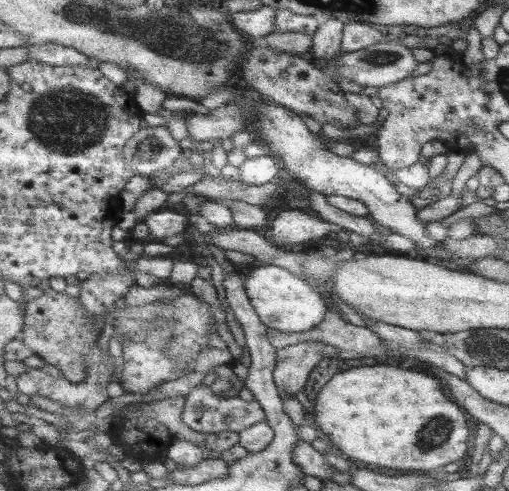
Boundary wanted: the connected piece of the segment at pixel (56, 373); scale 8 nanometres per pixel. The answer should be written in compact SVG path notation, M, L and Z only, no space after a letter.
M97 338L96 348L88 355L88 376L85 381L75 383L72 380L68 380L60 367L47 362L43 369L34 370L27 368L27 372L17 377L20 392L29 396L38 394L67 408L80 412L86 411L87 417L92 419L97 409L106 401L109 401L109 385L113 381L113 375L117 373L115 371L115 359L113 356L107 354L107 352L103 352L98 347L98 342L99 338Z

